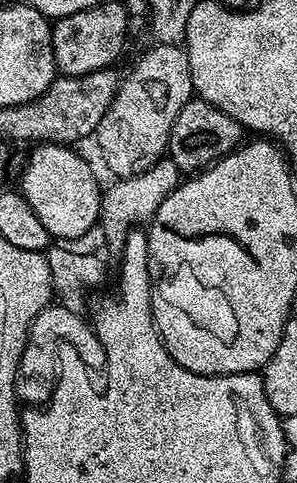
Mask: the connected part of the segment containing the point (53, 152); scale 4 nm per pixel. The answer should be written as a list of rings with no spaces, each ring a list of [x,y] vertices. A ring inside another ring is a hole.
[[[40,143],[31,152],[27,165],[23,168],[23,177],[17,184],[18,191],[22,192],[29,206],[33,206],[33,214],[41,218],[41,226],[49,230],[49,234],[59,242],[73,242],[78,236],[83,236],[91,227],[100,223],[101,186],[95,177],[95,172],[75,153],[76,149],[62,144]]]

